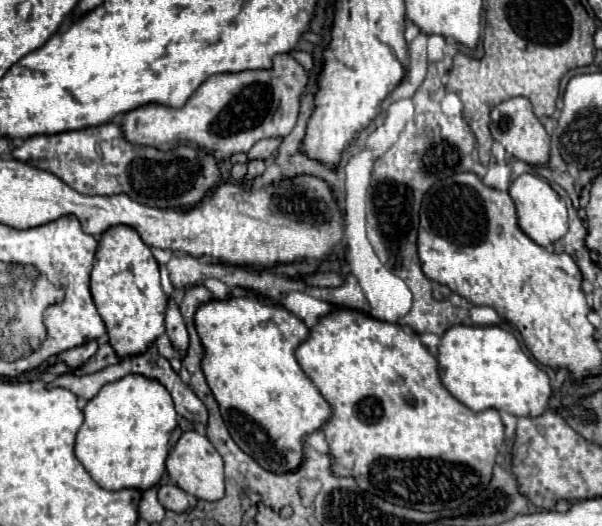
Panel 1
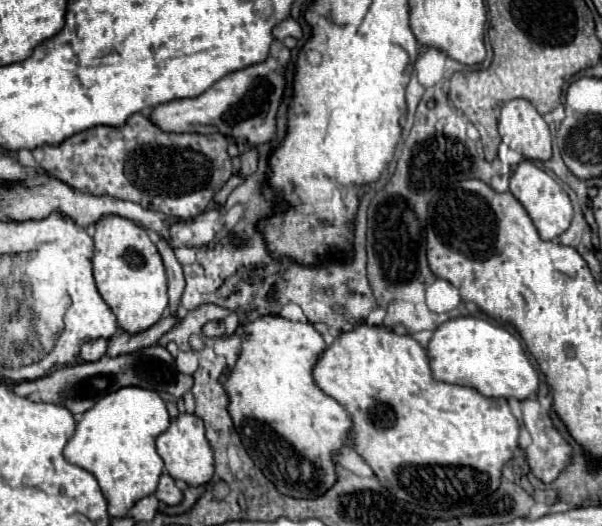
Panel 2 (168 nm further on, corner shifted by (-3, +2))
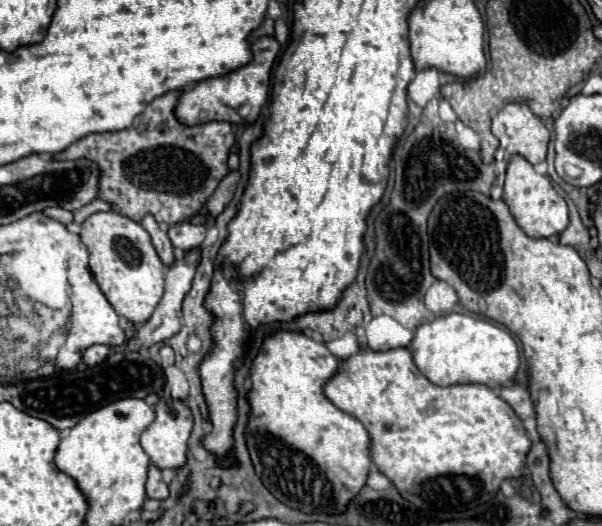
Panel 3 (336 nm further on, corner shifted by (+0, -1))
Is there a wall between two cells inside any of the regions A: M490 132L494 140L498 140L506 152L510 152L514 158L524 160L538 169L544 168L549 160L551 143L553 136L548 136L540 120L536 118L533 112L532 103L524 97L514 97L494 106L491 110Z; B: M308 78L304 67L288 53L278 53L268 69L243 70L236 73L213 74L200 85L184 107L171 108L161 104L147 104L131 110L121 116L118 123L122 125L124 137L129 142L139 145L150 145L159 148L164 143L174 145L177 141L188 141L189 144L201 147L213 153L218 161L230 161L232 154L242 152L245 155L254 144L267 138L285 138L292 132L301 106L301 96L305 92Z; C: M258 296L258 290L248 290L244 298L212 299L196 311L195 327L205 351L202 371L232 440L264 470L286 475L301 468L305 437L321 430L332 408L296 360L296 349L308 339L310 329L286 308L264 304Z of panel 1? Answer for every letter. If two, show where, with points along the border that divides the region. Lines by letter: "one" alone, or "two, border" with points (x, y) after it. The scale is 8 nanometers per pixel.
A: one
B: one
C: one

